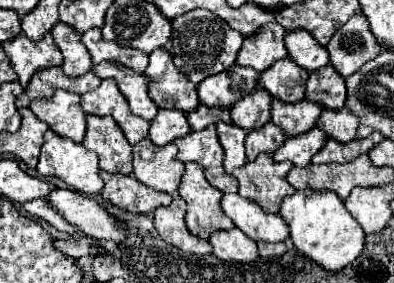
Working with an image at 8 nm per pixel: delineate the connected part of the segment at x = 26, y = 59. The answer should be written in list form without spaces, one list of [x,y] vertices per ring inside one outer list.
[[[20,34],[14,40],[4,42],[2,48],[8,54],[22,86],[30,82],[34,70],[40,70],[46,66],[62,66],[62,52],[58,50],[50,34],[46,34],[38,42],[32,42],[24,34]]]

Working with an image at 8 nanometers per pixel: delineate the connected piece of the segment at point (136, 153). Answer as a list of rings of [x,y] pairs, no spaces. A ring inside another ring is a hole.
[[[144,138],[133,146],[132,152],[133,173],[142,184],[168,194],[178,190],[184,174],[184,162],[176,160],[174,142],[166,146],[154,146],[150,138]]]

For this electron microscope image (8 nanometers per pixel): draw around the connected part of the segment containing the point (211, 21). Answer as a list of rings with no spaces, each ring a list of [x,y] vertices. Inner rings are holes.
[[[190,10],[172,20],[172,54],[178,70],[198,84],[210,74],[218,74],[236,62],[236,54],[242,48],[244,36],[238,30],[232,30],[228,22],[210,14],[208,10]]]

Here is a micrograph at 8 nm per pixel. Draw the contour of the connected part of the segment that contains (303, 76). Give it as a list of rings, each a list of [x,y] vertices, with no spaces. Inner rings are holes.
[[[282,58],[260,72],[258,82],[264,82],[264,88],[282,102],[300,102],[304,100],[308,76],[310,72],[302,70],[296,62],[292,62],[290,58]]]

